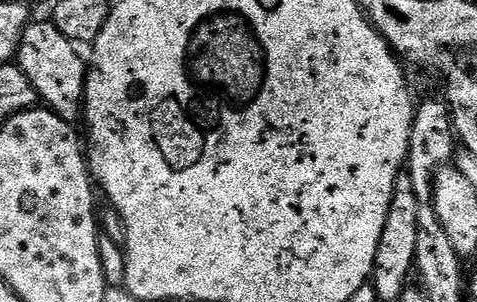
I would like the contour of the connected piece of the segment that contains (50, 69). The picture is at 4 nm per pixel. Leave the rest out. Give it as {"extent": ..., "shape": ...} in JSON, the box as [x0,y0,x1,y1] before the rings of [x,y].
{"extent":[18,22,89,122],"shape":[[[51,22],[44,24],[29,23],[22,34],[18,63],[30,78],[39,99],[57,116],[69,122],[81,119],[84,103],[84,87],[88,82],[89,65],[80,57],[81,49],[55,28]]]}

